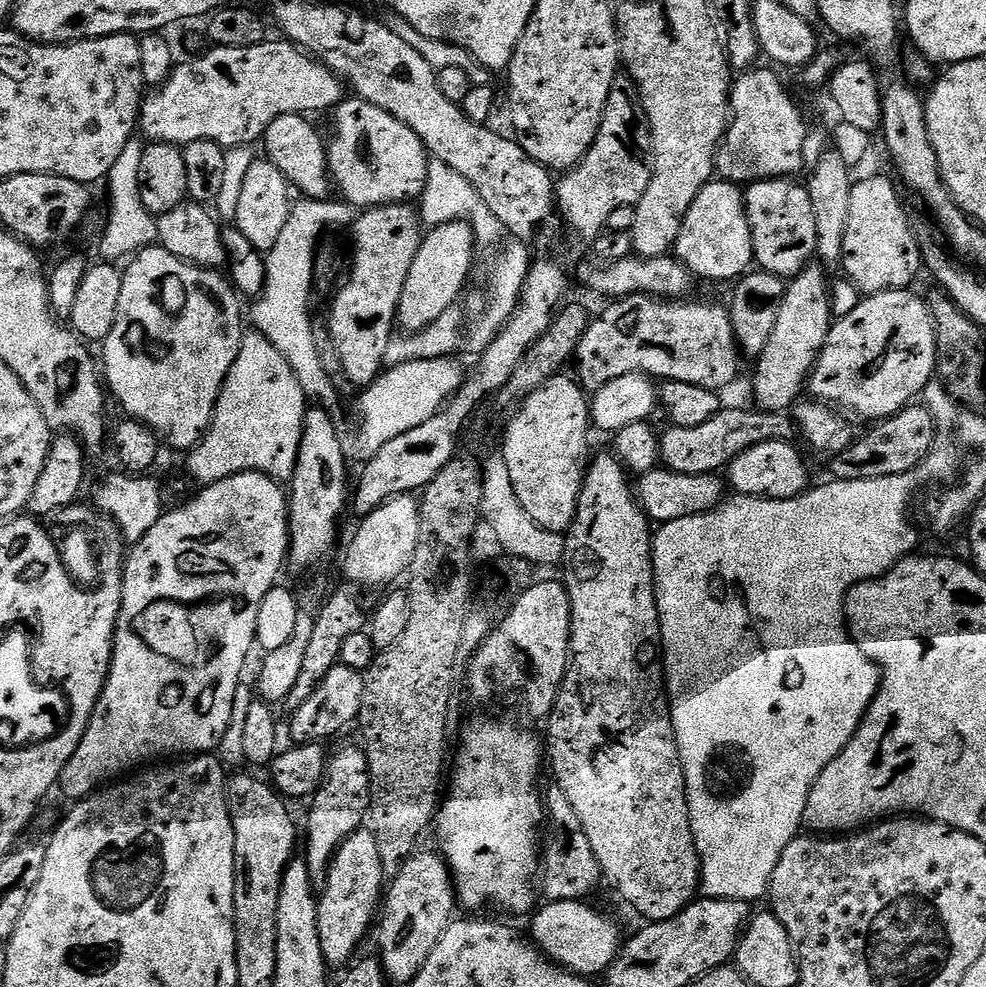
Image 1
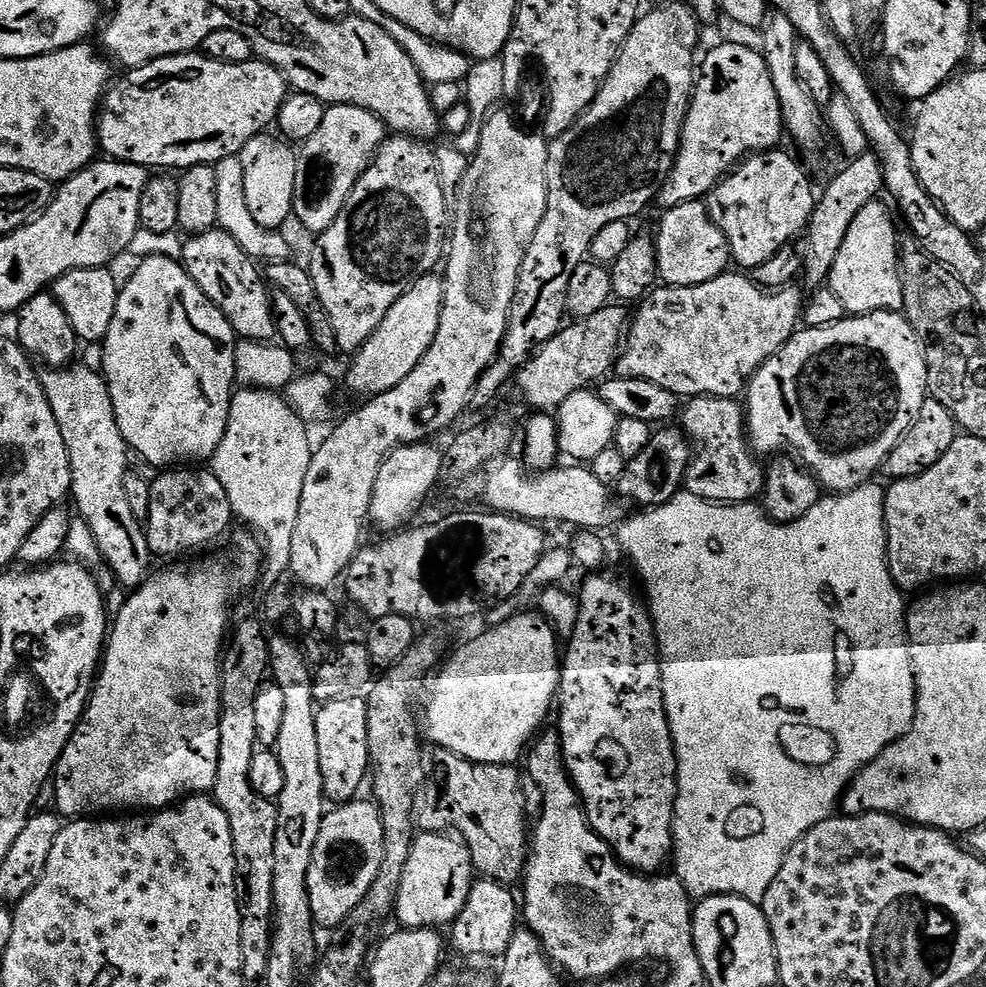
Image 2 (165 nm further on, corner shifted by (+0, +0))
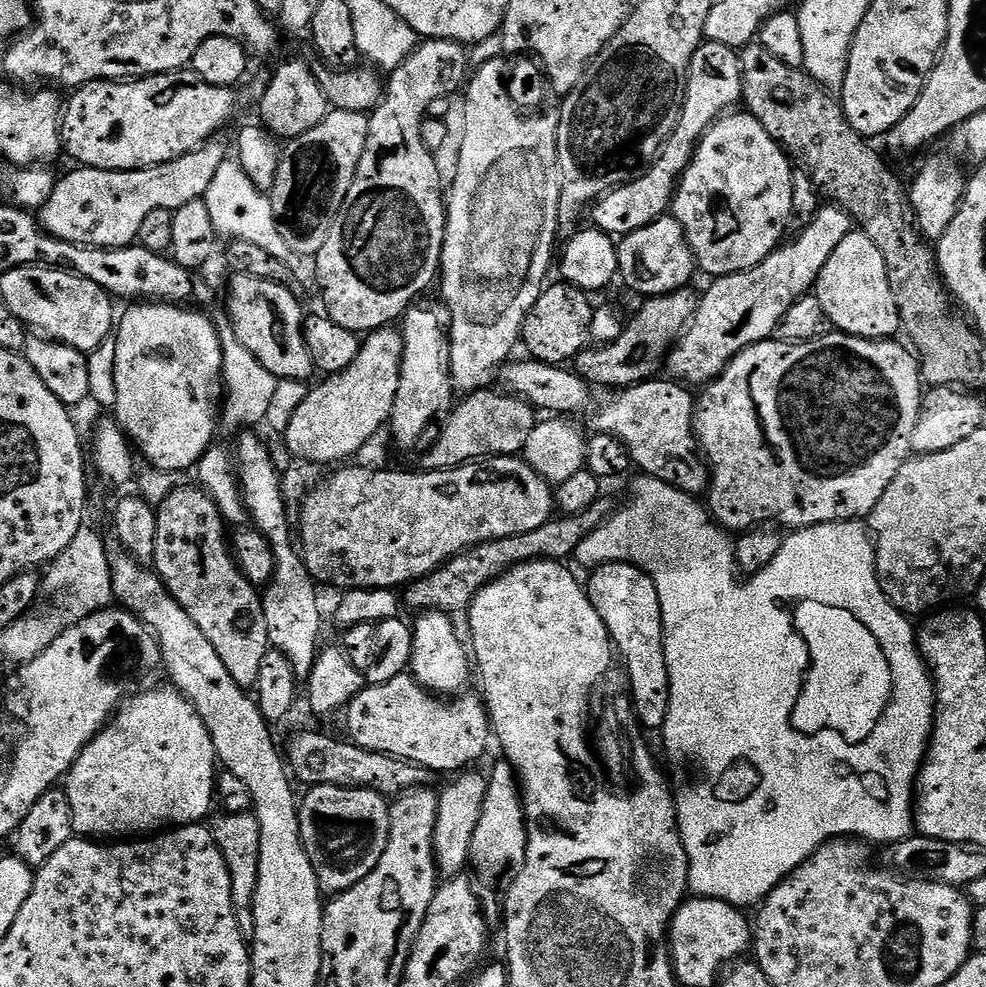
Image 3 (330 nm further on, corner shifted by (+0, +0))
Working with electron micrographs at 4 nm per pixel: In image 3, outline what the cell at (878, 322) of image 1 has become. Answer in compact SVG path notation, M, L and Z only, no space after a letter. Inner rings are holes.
M829 330L822 338L801 344L787 344L784 340L775 338L763 340L739 352L721 376L717 376L701 391L704 393L696 400L696 417L692 420L692 428L696 432L696 443L700 445L701 453L710 469L706 507L721 528L732 534L743 534L757 526L775 522L781 529L799 530L826 522L863 521L868 517L874 506L878 506L878 498L886 494L886 486L894 482L894 474L898 474L898 470L902 470L902 466L913 455L914 422L918 422L922 399L919 359L907 347L904 349L902 345L895 344L896 342L892 338L867 340L835 330Z

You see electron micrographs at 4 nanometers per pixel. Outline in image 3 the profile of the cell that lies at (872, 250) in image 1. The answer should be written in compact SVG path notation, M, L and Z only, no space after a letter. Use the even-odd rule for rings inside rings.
M854 230L838 242L830 262L822 266L814 294L822 302L822 310L826 310L829 325L837 332L867 340L887 340L901 331L900 311L890 290L886 261L862 230Z

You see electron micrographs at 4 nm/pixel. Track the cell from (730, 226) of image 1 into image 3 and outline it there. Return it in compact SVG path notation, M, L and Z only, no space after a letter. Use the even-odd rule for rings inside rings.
M665 214L659 216L650 226L642 226L642 230L634 230L623 237L618 244L618 262L620 263L621 281L625 280L636 292L641 292L641 297L661 296L677 292L679 288L689 287L693 282L692 275L697 275L696 257L692 255L692 248L688 239L684 237L682 226L676 221L675 216Z

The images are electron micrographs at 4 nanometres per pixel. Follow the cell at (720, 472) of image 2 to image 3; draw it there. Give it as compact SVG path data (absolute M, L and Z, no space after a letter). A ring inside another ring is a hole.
M653 378L642 384L635 384L615 393L613 400L608 400L596 412L592 420L593 433L601 432L618 438L626 446L633 465L645 476L666 482L690 496L699 497L707 493L710 483L710 469L696 443L696 432L692 428L692 420L696 417L696 400L689 389L675 379L660 380Z

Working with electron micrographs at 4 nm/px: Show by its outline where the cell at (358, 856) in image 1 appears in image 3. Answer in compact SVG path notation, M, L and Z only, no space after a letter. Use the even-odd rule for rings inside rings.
M317 784L309 787L299 801L300 833L306 846L306 854L314 866L314 874L318 874L320 891L324 894L339 894L358 886L370 870L382 862L382 854L386 854L386 846L390 838L390 822L392 809L389 801L372 788L343 788L342 786L326 786Z

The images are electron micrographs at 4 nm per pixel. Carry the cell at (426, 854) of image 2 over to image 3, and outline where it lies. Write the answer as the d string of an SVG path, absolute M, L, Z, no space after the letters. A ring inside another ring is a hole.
M465 770L455 777L453 784L439 789L438 818L434 826L434 850L436 851L436 866L439 875L444 878L456 878L470 864L472 855L472 839L474 830L478 830L478 820L482 818L482 804L486 802L488 777L482 771Z

